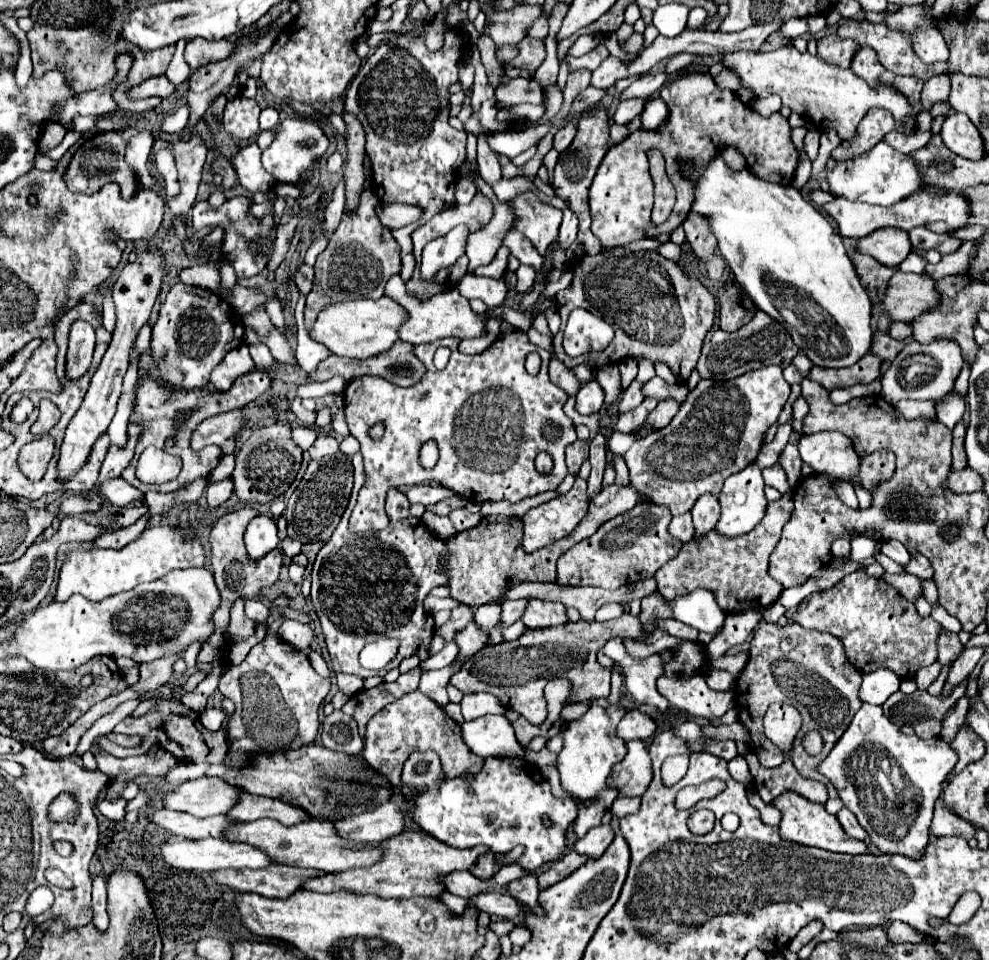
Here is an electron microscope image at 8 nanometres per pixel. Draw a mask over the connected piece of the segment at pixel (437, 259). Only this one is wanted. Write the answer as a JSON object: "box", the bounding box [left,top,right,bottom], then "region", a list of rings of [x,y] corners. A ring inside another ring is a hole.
{"box":[421,225,467,281],"region":[[[459,225],[455,227],[449,235],[445,235],[443,239],[431,241],[425,249],[423,249],[423,261],[421,261],[421,279],[423,281],[433,281],[435,275],[445,269],[451,267],[461,255],[465,255],[465,245],[467,245],[467,227]]]}

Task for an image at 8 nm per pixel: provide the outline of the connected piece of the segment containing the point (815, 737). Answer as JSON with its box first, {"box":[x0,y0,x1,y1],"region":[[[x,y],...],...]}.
{"box":[803,731,823,755],"region":[[[807,731],[805,737],[803,737],[803,749],[809,753],[809,755],[819,755],[823,751],[823,739],[821,739],[821,733],[819,731]]]}

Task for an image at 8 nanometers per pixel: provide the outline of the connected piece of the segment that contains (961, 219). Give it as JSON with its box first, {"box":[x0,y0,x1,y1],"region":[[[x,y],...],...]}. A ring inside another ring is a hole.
{"box":[823,193,971,239],"region":[[[919,193],[919,195],[911,195],[911,199],[903,199],[903,203],[891,205],[891,207],[881,207],[881,205],[869,205],[869,203],[853,203],[847,199],[835,199],[827,205],[823,205],[823,209],[837,221],[839,231],[843,237],[849,239],[861,239],[865,235],[871,235],[873,231],[881,229],[881,227],[897,227],[897,229],[905,229],[911,231],[917,225],[927,225],[931,231],[939,231],[939,233],[953,233],[957,229],[961,229],[963,225],[969,223],[971,219],[971,203],[963,193]]]}

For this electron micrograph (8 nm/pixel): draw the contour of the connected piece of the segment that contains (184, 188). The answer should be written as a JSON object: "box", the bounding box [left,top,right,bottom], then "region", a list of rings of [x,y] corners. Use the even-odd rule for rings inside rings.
{"box":[147,132,207,215],"region":[[[196,132],[191,141],[176,141],[176,143],[168,143],[163,138],[158,138],[153,143],[147,167],[149,170],[155,168],[155,153],[159,149],[171,149],[175,155],[175,163],[177,163],[177,171],[179,171],[179,185],[181,185],[181,193],[175,197],[167,197],[167,205],[169,209],[179,215],[189,215],[195,197],[197,197],[197,187],[201,181],[201,171],[207,159],[207,145],[201,139],[201,133]]]}

